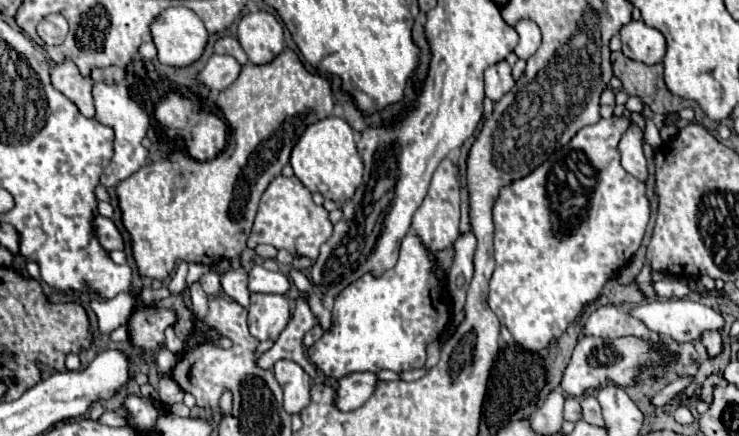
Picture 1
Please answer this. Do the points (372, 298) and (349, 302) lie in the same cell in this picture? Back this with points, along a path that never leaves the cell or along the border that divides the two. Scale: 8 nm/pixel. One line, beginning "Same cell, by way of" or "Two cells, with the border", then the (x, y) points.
Same cell, by way of (363, 306)

